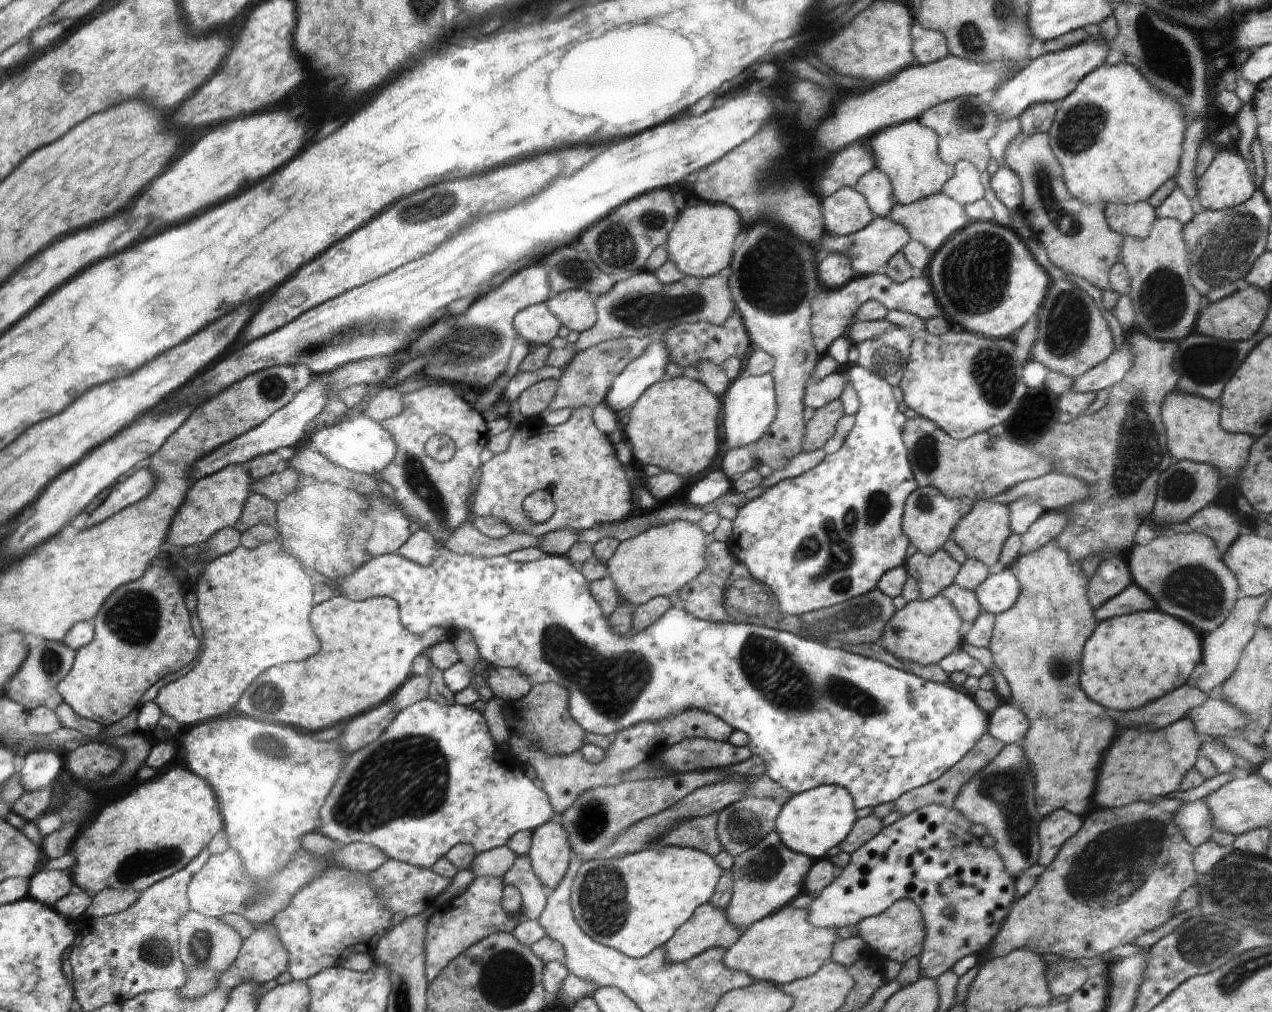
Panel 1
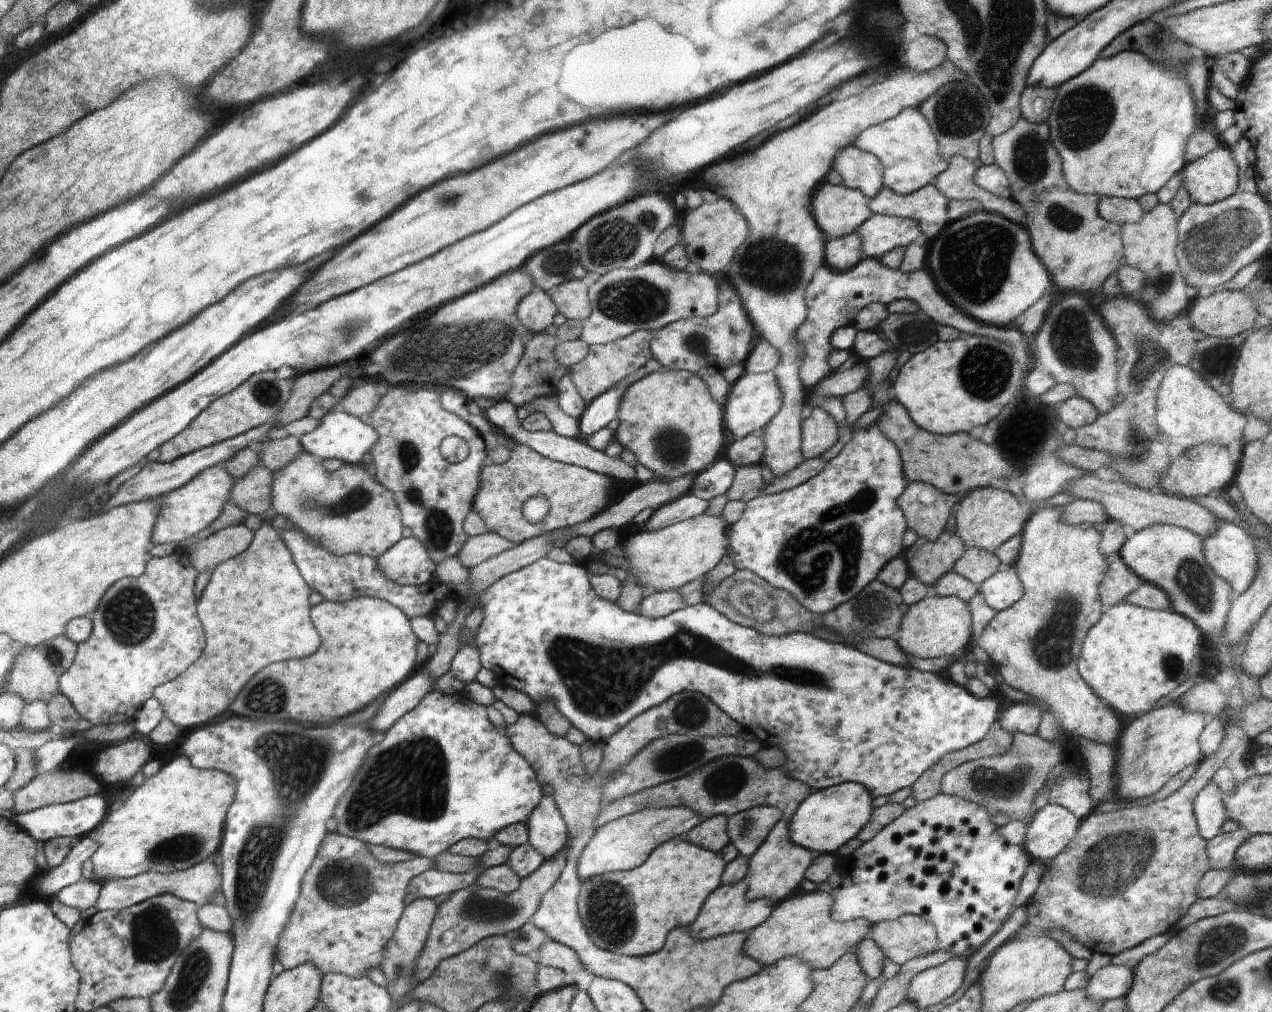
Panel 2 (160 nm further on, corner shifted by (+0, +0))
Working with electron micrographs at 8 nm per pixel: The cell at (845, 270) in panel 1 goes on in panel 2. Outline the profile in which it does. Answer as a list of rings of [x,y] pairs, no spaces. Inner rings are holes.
[[[858,233],[829,239],[827,244],[828,266],[837,271],[845,271],[862,259],[861,238]]]

